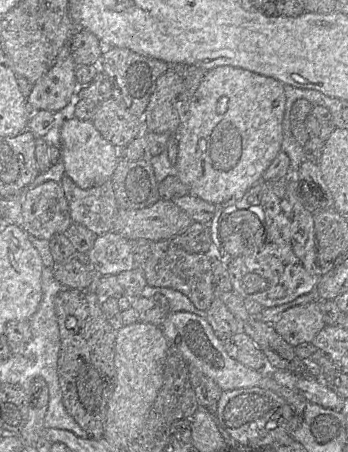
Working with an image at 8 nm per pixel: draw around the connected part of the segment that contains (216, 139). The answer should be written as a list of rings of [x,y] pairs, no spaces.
[[[230,65],[206,72],[176,131],[176,175],[188,188],[187,195],[214,205],[227,205],[262,180],[263,173],[281,151],[284,84]]]

